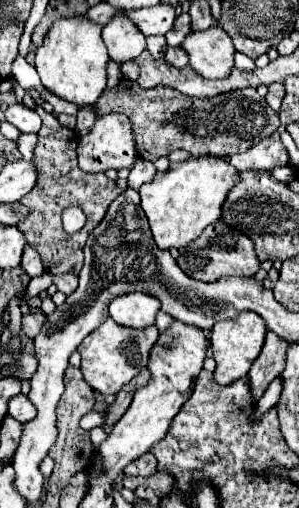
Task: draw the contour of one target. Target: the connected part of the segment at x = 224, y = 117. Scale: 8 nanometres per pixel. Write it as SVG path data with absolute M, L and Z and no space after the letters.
M121 78L115 88L101 94L93 106L97 116L119 112L131 120L135 134L135 150L141 158L155 162L173 150L187 150L191 156L233 156L245 152L251 144L257 144L265 136L271 136L279 128L277 112L257 94L255 88L243 88L213 98L191 100L181 92L167 86L155 86L151 90L139 88L137 82Z

